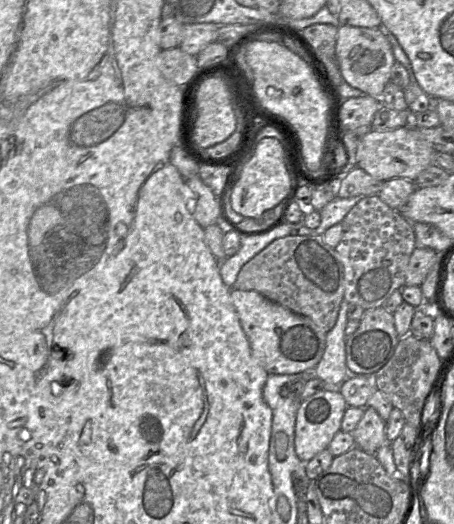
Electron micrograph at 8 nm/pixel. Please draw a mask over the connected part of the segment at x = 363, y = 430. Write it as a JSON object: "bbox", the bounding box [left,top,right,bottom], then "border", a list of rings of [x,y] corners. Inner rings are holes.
{"bbox":[352,406,388,454],"border":[[[366,406],[362,418],[352,432],[355,446],[368,454],[375,454],[388,442],[385,435],[385,423],[374,408]]]}

